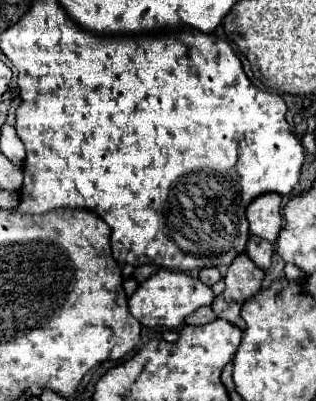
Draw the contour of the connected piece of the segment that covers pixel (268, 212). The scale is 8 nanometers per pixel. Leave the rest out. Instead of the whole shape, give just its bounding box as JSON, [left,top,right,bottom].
[247,193,283,243]

